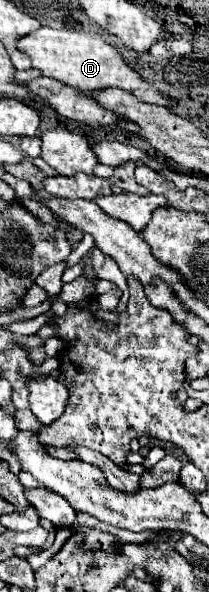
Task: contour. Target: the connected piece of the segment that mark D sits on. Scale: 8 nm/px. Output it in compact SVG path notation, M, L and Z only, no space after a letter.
M41 27L25 35L23 39L19 39L17 47L31 57L33 67L37 67L43 75L59 79L85 93L119 87L119 89L125 89L137 95L145 103L155 103L155 105L165 105L165 107L171 103L163 93L159 93L151 83L147 83L135 69L131 69L113 45L105 43L99 37L77 33L77 31L59 31L51 27Z

